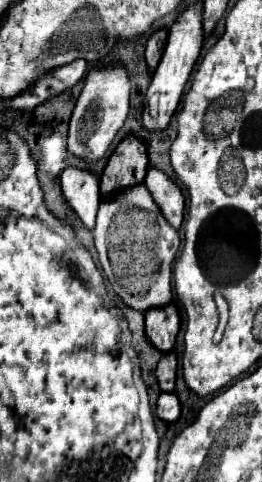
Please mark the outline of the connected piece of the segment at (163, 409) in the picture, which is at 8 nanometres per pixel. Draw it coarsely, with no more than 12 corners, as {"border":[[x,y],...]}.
{"border":[[160,394],[156,414],[168,424],[180,416],[176,394]]}

